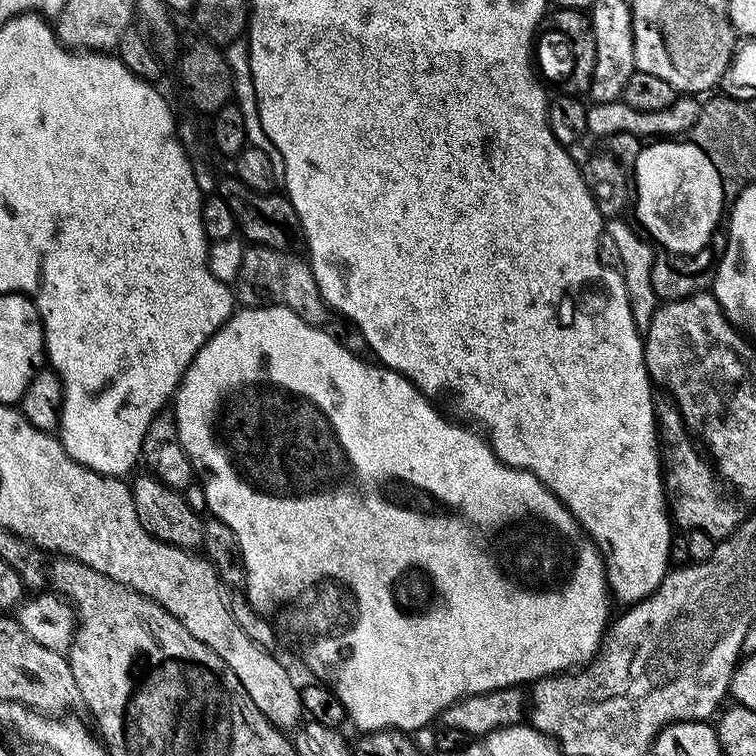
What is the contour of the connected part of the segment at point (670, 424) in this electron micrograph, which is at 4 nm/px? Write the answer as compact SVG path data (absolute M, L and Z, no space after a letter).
M657 399L654 407L660 454L660 478L664 482L664 503L668 506L669 517L677 529L710 534L710 538L717 542L726 540L742 523L739 508L741 505L735 499L732 501L720 496L722 484L715 467L689 432L676 405L671 399L663 399Z

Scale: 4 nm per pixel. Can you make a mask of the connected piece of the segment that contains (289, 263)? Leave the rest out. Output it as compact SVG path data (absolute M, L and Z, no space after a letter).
M245 247L241 269L238 270L234 283L234 296L241 305L250 308L261 307L262 301L268 304L281 304L283 308L294 310L294 314L298 314L298 318L302 318L310 326L324 329L352 352L360 354L365 351L362 330L358 330L358 326L354 326L350 320L345 320L329 308L328 303L320 296L311 264L303 255L295 256L292 250Z

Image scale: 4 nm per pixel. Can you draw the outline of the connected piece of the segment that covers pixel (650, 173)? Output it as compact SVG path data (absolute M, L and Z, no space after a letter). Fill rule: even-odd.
M664 138L661 140L654 140L641 147L639 156L632 165L632 178L634 181L634 208L636 204L636 214L639 222L642 224L641 229L659 246L659 244L666 250L674 254L696 254L702 251L712 238L712 234L719 224L721 225L724 213L722 210L726 208L726 197L722 190L721 175L718 174L717 167L710 161L702 146L698 146L692 140L687 138Z

